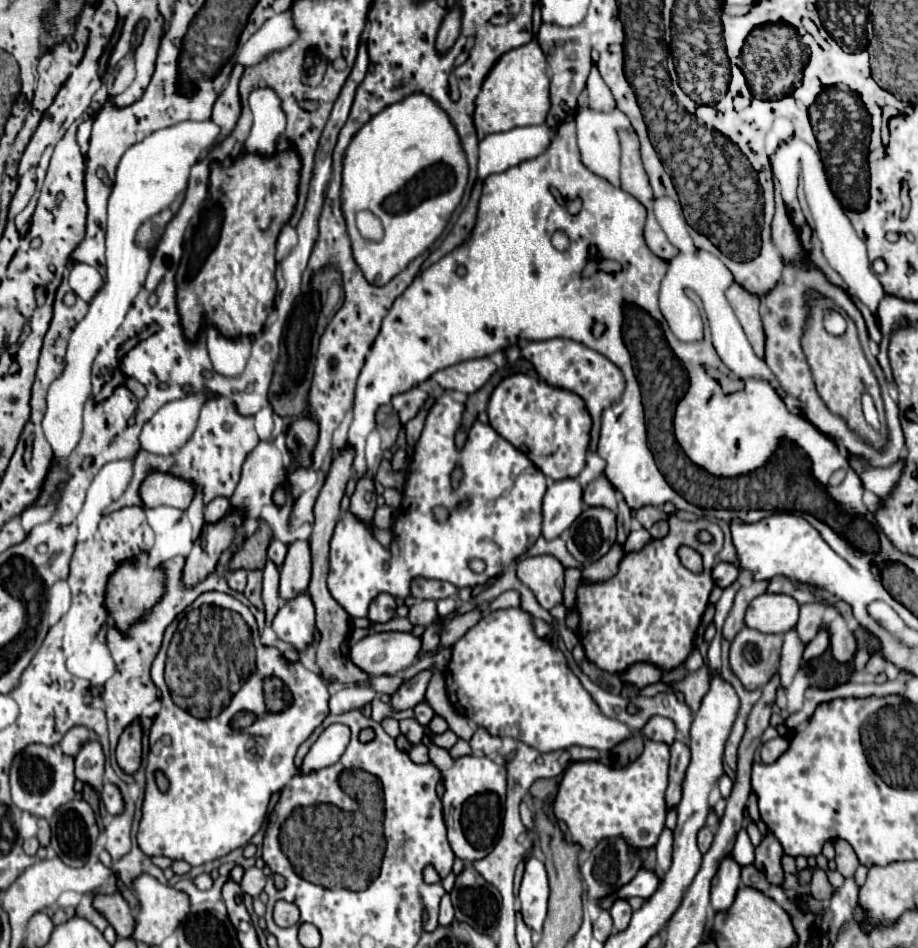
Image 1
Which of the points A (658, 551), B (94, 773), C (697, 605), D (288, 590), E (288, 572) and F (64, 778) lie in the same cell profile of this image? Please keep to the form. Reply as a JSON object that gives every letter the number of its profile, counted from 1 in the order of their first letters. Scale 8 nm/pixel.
{"A":1,"B":2,"C":1,"D":3,"E":3,"F":4}

